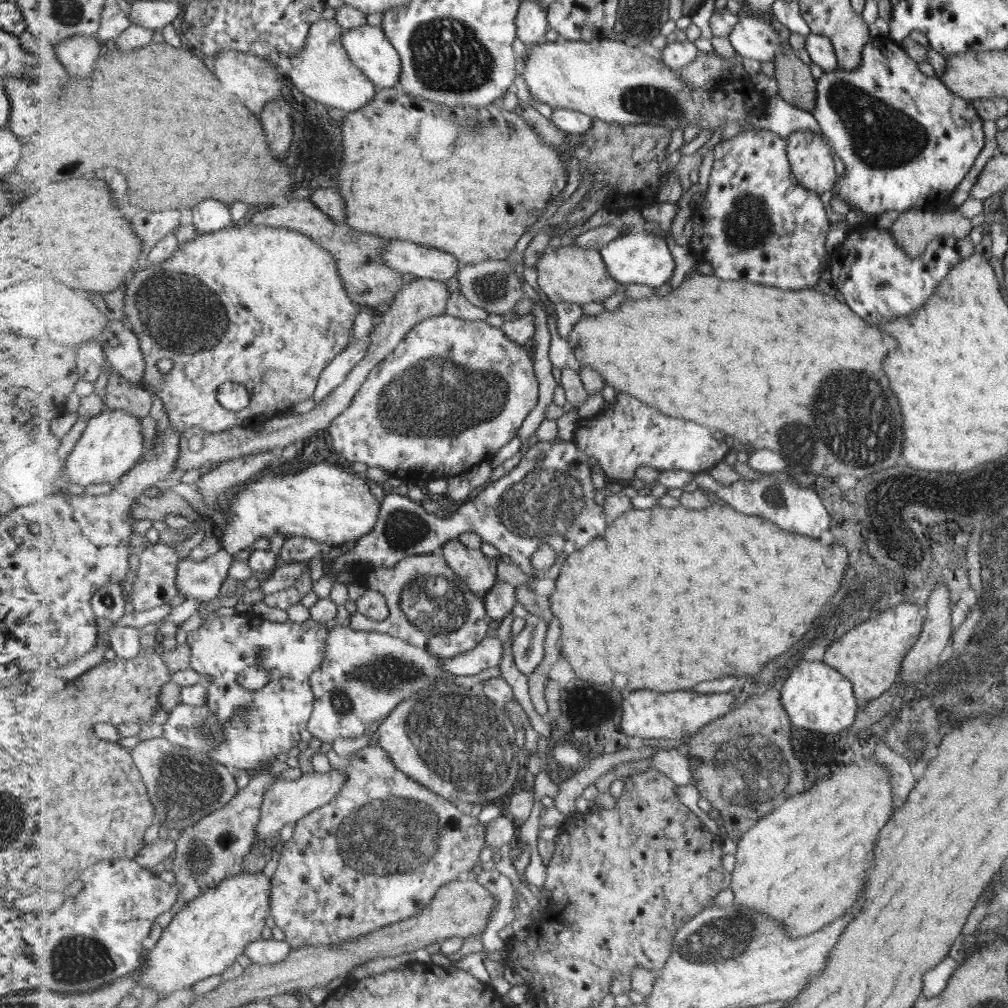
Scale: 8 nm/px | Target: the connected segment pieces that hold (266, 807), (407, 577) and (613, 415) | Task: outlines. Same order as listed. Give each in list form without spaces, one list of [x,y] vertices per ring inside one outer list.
[[[331,767],[331,770],[326,774],[325,772],[313,772],[302,774],[299,779],[294,781],[279,779],[279,781],[271,783],[265,789],[261,820],[259,820],[258,827],[255,828],[257,829],[257,836],[261,836],[265,841],[268,841],[283,826],[287,826],[287,822],[297,822],[297,820],[305,818],[307,814],[311,814],[313,810],[329,804],[335,798],[335,795],[338,795],[345,788],[347,780],[349,780],[347,772]]]
[[[439,551],[411,556],[393,569],[357,566],[355,570],[356,576],[364,577],[352,577],[350,573],[345,579],[383,593],[390,608],[387,628],[377,628],[377,632],[427,649],[439,658],[471,652],[491,634],[487,599],[471,592]]]
[[[617,393],[614,403],[591,418],[582,418],[578,423],[573,441],[583,452],[597,460],[606,481],[611,482],[631,481],[641,466],[660,471],[707,472],[730,452],[725,441],[713,438],[712,430],[706,425],[668,416],[627,393]]]

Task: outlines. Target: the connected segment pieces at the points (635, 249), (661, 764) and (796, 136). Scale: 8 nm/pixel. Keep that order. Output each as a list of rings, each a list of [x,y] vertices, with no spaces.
[[[647,230],[637,233],[621,234],[605,245],[600,252],[606,261],[608,272],[621,284],[641,284],[651,288],[665,286],[677,270],[675,256],[665,239]]]
[[[660,749],[646,759],[650,768],[667,774],[677,785],[693,784],[689,754],[684,749]]]
[[[810,130],[795,131],[787,138],[790,166],[798,181],[818,192],[834,192],[838,182],[830,141]]]

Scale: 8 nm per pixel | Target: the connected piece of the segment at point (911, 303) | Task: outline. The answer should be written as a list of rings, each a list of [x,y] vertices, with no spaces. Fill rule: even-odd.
[[[876,226],[864,234],[852,230],[844,244],[832,252],[828,274],[837,276],[833,280],[839,280],[838,294],[859,316],[872,325],[890,323],[921,308],[946,279],[950,269],[959,263],[955,239],[937,235],[927,242],[925,250],[907,258],[907,254],[895,246],[889,228]]]

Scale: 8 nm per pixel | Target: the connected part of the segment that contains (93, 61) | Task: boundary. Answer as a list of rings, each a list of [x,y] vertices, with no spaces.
[[[73,36],[61,44],[50,47],[54,59],[61,62],[70,78],[91,76],[102,55],[102,44],[97,37]]]

